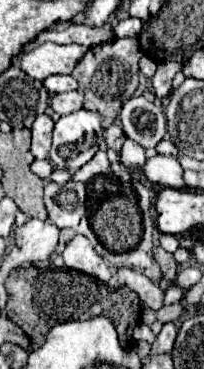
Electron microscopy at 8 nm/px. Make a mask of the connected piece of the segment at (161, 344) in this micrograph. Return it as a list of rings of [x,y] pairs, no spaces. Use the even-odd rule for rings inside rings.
[[[165,323],[163,329],[161,329],[161,333],[157,335],[157,341],[151,345],[151,351],[171,353],[175,337],[177,337],[177,325],[175,323]]]

